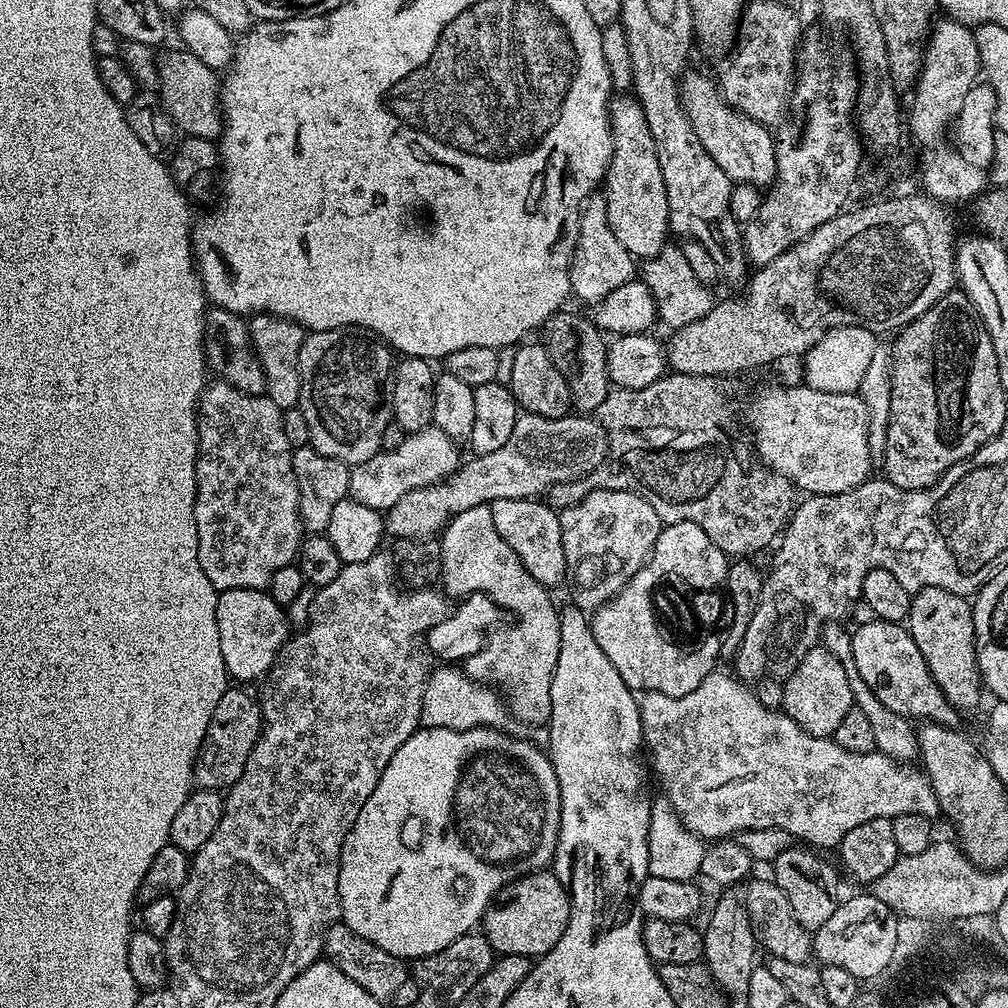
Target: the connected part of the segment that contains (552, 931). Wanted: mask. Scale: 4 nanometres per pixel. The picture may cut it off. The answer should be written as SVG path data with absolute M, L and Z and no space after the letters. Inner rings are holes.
M541 870L521 876L507 889L503 899L489 907L482 921L482 935L490 942L493 953L500 956L545 956L570 926L572 898L565 881L551 871Z

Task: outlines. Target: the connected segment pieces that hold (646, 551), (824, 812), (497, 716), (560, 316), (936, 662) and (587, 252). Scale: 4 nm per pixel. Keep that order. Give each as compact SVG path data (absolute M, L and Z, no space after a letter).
M624 486L601 488L591 490L579 504L559 509L562 550L566 550L570 584L572 580L576 587L574 604L585 610L601 608L644 568L662 527L654 506L650 506L648 500L638 498L635 491L627 492L628 488Z
M713 670L711 674L709 674L709 676L707 676L706 679L702 682L702 686L698 686L698 690L690 690L690 694L686 694L685 696L671 696L670 694L662 694L661 692L645 692L639 697L640 717L642 718L642 730L644 731L644 747L646 749L647 755L650 757L651 771L654 773L655 779L656 776L658 779L660 779L660 784L665 788L663 791L666 793L666 797L670 802L670 806L672 806L673 810L676 811L680 816L681 822L683 822L685 827L692 831L696 836L699 836L701 841L715 842L723 838L735 837L737 834L741 834L746 831L770 830L771 828L776 828L777 831L779 831L781 834L787 834L787 832L789 832L789 834L792 836L801 836L801 838L805 840L801 841L803 841L805 845L811 846L813 849L835 849L842 842L842 838L846 838L846 834L850 834L850 830L855 830L856 827L862 826L862 822L874 822L874 818L886 818L887 820L892 820L893 818L901 816L902 814L922 814L923 816L927 816L929 818L936 818L936 816L939 817L941 815L940 803L934 794L932 783L928 781L928 777L924 775L923 771L921 771L919 767L901 766L899 763L897 763L897 761L891 760L888 756L884 756L881 754L881 752L878 751L851 752L842 746L838 746L835 742L835 739L829 738L827 736L815 736L814 734L810 734L806 730L802 730L798 726L798 722L794 722L790 719L789 716L784 715L783 711L768 709L766 706L764 706L757 698L755 691L753 691L753 689L749 687L747 683L741 682L735 675L729 674L729 676L727 676L726 673L720 671L721 670Z
M436 666L430 672L428 684L424 687L424 702L420 723L425 728L449 728L470 730L503 725L506 704L495 687L471 680L459 667Z
M561 310L549 318L542 329L543 343L554 364L562 370L572 391L572 403L580 414L599 413L602 402L606 402L610 391L608 379L608 344L605 333L601 332L587 315Z
M923 588L913 595L906 627L914 642L918 642L918 650L922 658L926 658L926 666L934 682L938 682L942 694L952 703L957 713L964 714L978 707L982 681L976 661L971 603L958 594L950 594L950 590Z
M600 194L589 196L580 212L580 243L576 245L570 270L573 295L594 306L619 286L635 279L637 270L635 257L610 228L605 197Z

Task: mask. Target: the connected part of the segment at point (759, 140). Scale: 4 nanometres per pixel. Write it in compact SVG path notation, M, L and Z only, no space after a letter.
M685 71L679 78L681 106L706 151L736 184L771 185L776 177L776 146L769 125L759 124L726 103L717 81L700 72Z

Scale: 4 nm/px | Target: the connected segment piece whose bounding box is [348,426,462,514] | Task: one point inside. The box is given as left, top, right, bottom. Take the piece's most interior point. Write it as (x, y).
(426, 457)

